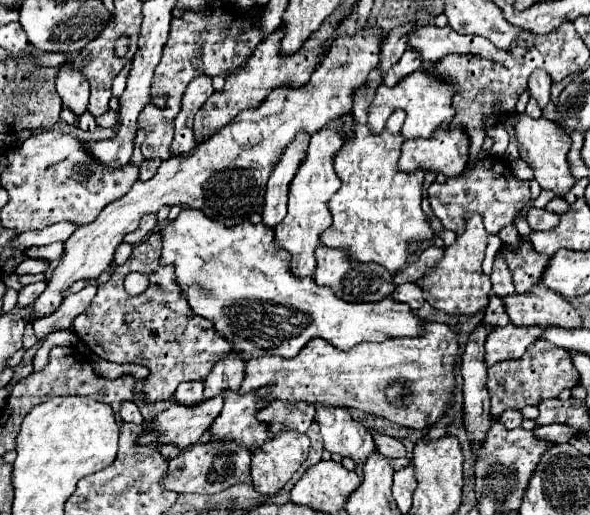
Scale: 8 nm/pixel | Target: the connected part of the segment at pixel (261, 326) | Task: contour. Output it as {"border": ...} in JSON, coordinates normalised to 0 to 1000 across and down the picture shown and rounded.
{"border":[[[310,406],[297,429],[273,445],[273,456],[273,515],[297,518],[297,546],[303,550],[307,573],[317,581],[327,608],[344,619],[354,619],[361,627],[364,647],[385,658],[392,682],[398,682],[412,701],[446,689],[473,689],[480,697],[493,697],[520,670],[520,662],[534,654],[551,658],[564,674],[585,682],[598,670],[608,670],[612,662],[653,662],[659,654],[710,654],[717,647],[720,619],[707,616],[686,588],[673,588],[659,577],[639,588],[588,588],[575,581],[561,561],[534,553],[531,542],[500,538],[490,522],[493,495],[466,483],[466,452],[446,433],[429,437],[425,429],[412,429],[408,437],[381,441],[337,410]]]}

